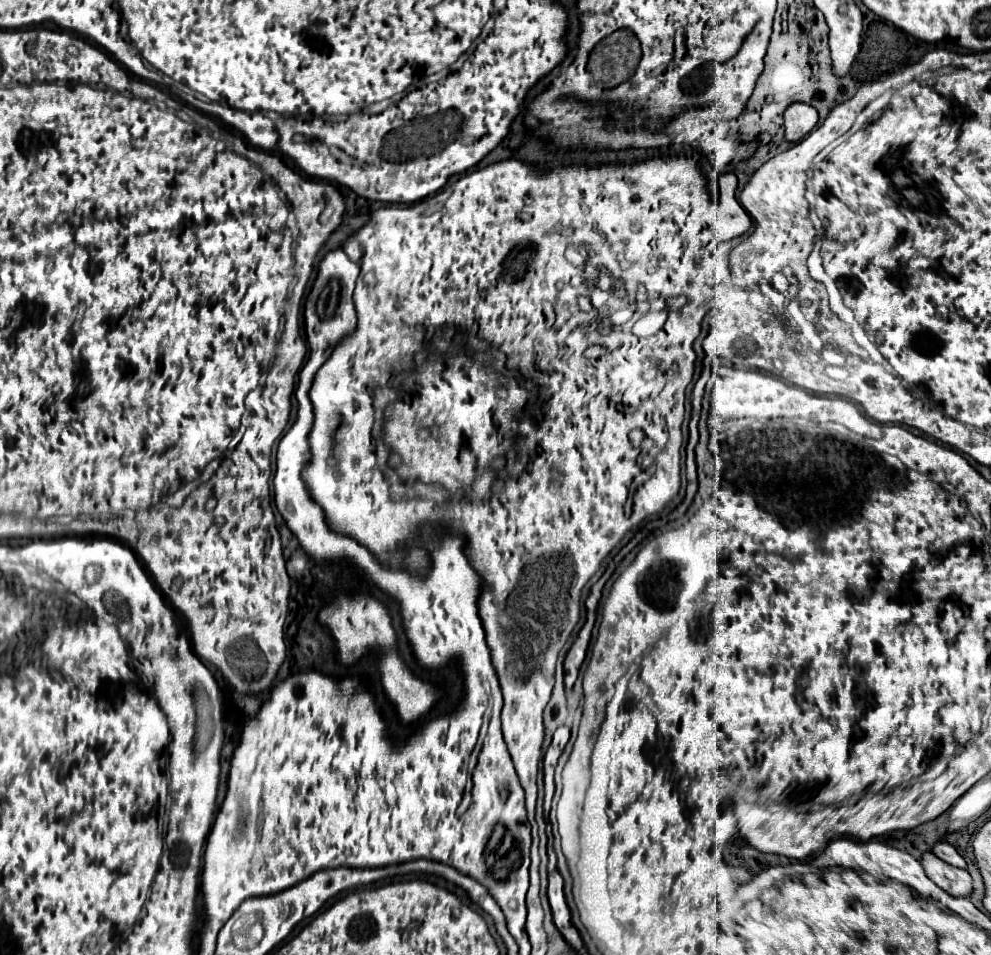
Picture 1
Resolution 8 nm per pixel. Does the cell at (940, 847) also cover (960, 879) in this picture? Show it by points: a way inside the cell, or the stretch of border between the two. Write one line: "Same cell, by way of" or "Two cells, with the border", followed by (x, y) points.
Two cells, with the border (932, 851), (935, 856), (944, 860), (947, 864), (967, 869)

